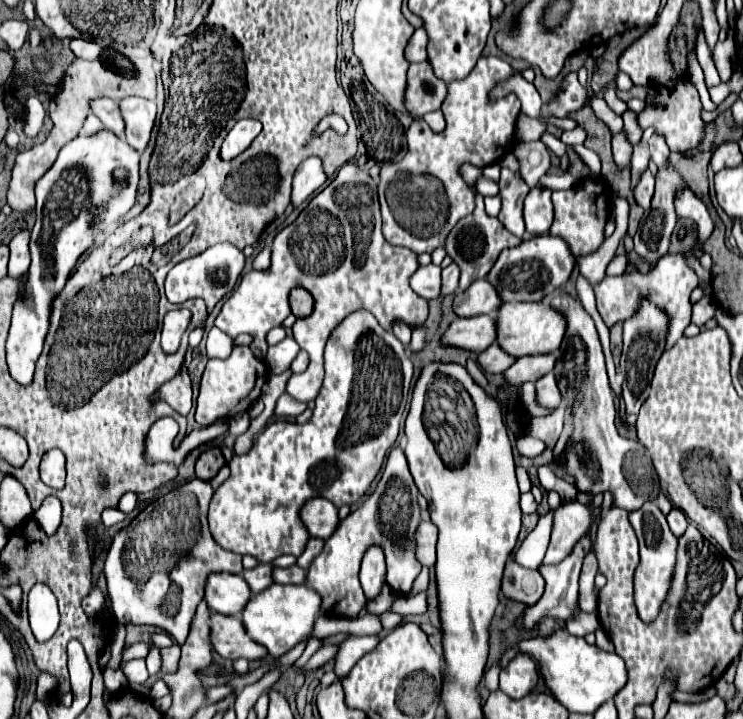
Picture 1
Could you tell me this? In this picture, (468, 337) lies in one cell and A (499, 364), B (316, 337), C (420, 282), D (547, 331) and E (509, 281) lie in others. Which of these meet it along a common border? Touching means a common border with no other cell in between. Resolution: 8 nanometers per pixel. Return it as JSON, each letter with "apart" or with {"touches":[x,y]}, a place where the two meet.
{"A":{"touches":[486,347]},"B":"apart","C":"apart","D":{"touches":[495,329]},"E":"apart"}

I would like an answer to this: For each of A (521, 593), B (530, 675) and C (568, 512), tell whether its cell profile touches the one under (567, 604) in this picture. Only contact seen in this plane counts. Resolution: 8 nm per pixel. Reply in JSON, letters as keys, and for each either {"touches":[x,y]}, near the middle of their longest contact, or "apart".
{"A":{"touches":[544,589]},"B":"apart","C":{"touches":[568,553]}}

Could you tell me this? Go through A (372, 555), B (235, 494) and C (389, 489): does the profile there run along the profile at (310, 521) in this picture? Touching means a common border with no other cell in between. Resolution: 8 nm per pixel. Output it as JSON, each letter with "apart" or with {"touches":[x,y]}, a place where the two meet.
{"A":"apart","B":{"touches":[306,500]},"C":{"touches":[333,530]}}

